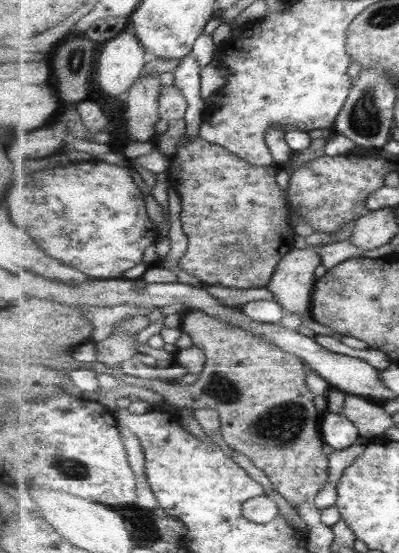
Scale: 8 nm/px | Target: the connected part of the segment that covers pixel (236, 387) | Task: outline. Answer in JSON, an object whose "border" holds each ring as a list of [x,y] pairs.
{"border":[[[192,310],[186,311],[182,322],[180,323],[180,330],[182,332],[187,332],[193,338],[193,344],[198,348],[204,350],[207,354],[207,361],[205,362],[205,367],[201,372],[201,377],[191,385],[181,385],[178,382],[164,380],[164,379],[143,379],[134,378],[133,376],[123,375],[122,380],[126,381],[127,384],[132,384],[132,386],[141,386],[152,390],[153,392],[163,396],[166,406],[174,408],[176,410],[184,409],[198,409],[198,408],[212,408],[218,410],[221,416],[221,432],[222,436],[230,446],[230,448],[244,454],[254,466],[260,468],[268,476],[269,480],[272,482],[274,490],[278,491],[279,494],[284,497],[289,502],[290,516],[298,515],[297,508],[295,506],[300,506],[304,502],[315,502],[315,498],[320,494],[320,491],[324,491],[329,483],[331,474],[329,473],[329,456],[326,456],[324,452],[324,442],[323,434],[321,431],[321,419],[322,414],[318,413],[316,410],[316,404],[314,404],[315,394],[311,391],[311,387],[307,383],[307,367],[305,362],[299,356],[295,354],[290,354],[286,350],[282,350],[279,346],[276,346],[274,342],[270,342],[267,338],[263,336],[258,336],[249,330],[244,330],[236,325],[228,324],[221,319],[216,319],[210,316],[208,313],[204,313],[202,310],[193,312]]]}

